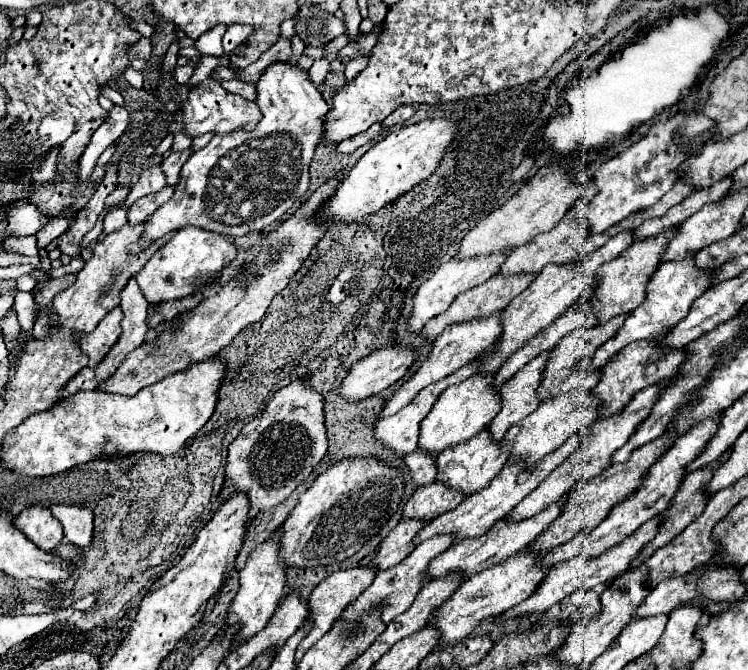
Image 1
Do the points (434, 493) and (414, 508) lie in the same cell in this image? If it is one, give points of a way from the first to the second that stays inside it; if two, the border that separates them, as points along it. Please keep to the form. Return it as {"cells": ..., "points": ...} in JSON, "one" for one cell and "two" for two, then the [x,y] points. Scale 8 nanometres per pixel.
{"cells":"one","points":[[421,498]]}

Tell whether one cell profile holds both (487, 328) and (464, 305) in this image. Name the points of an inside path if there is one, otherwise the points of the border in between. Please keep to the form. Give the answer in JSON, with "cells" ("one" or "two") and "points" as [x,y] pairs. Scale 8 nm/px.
{"cells":"two","points":[[433,342],[443,333],[443,330],[446,330],[453,324],[483,319],[500,312]]}

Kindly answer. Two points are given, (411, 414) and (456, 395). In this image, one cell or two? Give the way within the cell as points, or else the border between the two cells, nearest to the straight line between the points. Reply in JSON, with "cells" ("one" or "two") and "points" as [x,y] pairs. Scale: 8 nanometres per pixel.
{"cells":"two","points":[[417,449],[421,422],[429,414],[437,398],[448,387],[460,384],[472,375],[476,375]]}

